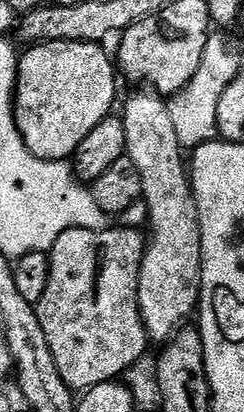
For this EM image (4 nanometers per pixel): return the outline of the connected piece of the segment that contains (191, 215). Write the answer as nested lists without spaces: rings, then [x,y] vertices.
[[[146,93],[150,95],[134,95],[126,103],[126,108],[120,111],[120,118],[124,125],[124,133],[126,134],[126,154],[125,158],[131,159],[136,165],[136,170],[140,172],[140,185],[142,186],[142,199],[146,203],[146,215],[150,218],[150,231],[148,230],[148,238],[146,240],[146,251],[142,254],[142,264],[138,270],[138,308],[142,314],[142,324],[146,326],[147,336],[151,340],[154,339],[158,345],[165,344],[166,340],[173,337],[174,332],[187,322],[186,319],[195,314],[198,309],[198,290],[202,284],[202,238],[200,237],[200,221],[198,220],[198,210],[196,209],[196,201],[194,200],[194,190],[190,187],[190,177],[188,174],[188,163],[182,159],[182,143],[183,140],[176,133],[176,129],[172,126],[172,113],[170,112],[167,100],[159,97],[154,93]]]

